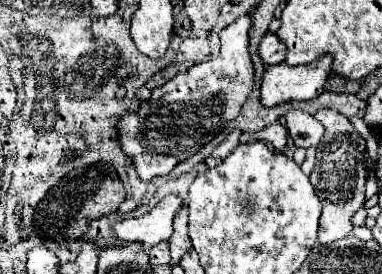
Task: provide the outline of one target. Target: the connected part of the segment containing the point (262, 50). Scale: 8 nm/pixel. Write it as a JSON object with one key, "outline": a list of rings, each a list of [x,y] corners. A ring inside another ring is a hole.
{"outline":[[[266,34],[258,44],[258,56],[266,66],[284,62],[284,54],[286,54],[286,46],[278,40],[276,34]]]}

